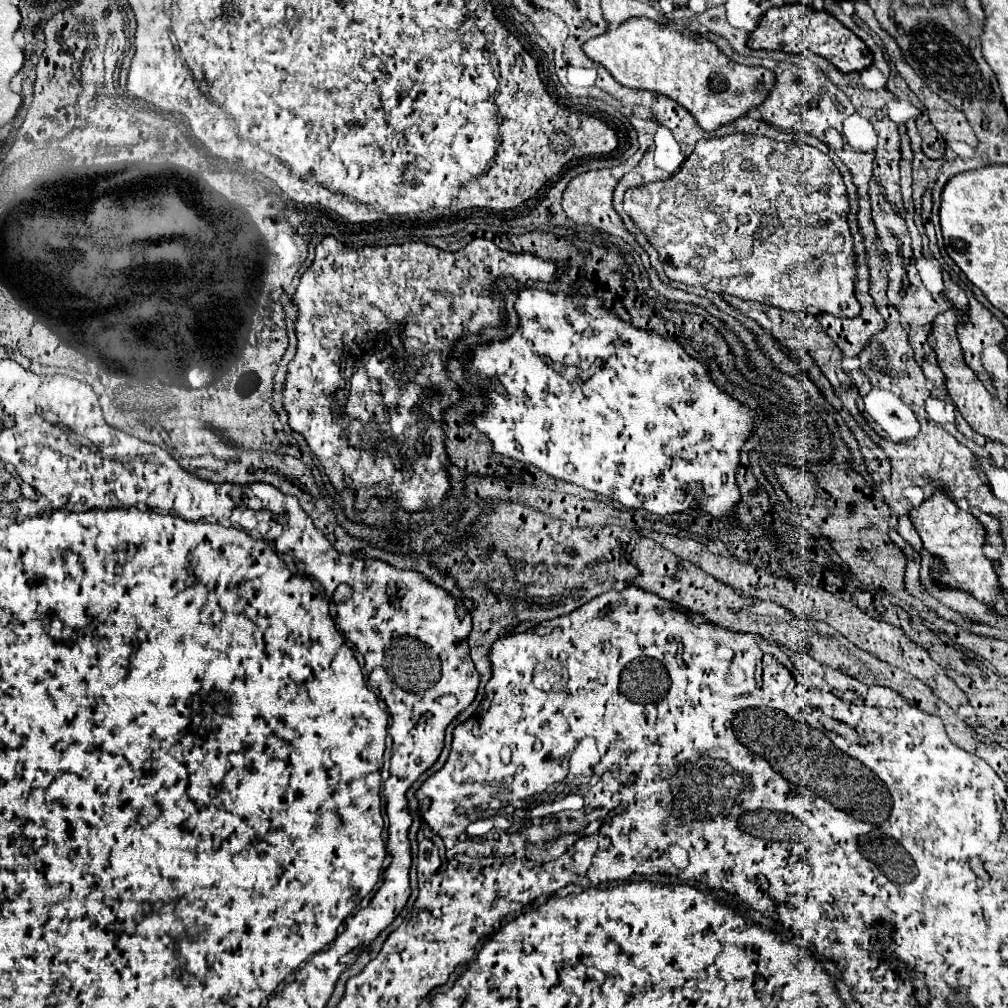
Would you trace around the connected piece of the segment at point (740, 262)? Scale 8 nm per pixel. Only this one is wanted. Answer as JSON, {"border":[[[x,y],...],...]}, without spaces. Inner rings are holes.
{"border":[[[730,133],[724,137],[712,137],[712,139],[700,139],[696,143],[696,149],[686,157],[682,163],[682,169],[668,177],[666,181],[656,183],[644,183],[640,187],[628,189],[624,195],[624,211],[632,217],[632,221],[640,227],[640,231],[648,237],[648,241],[660,251],[660,259],[664,265],[664,271],[668,279],[682,281],[686,285],[700,285],[710,287],[716,293],[730,293],[740,299],[752,299],[764,305],[780,307],[784,311],[808,311],[812,315],[830,313],[836,317],[858,317],[860,315],[860,303],[854,295],[856,287],[856,257],[854,257],[854,239],[850,235],[848,227],[848,211],[850,201],[846,193],[846,185],[842,181],[842,175],[838,167],[832,163],[832,159],[822,153],[816,147],[810,147],[806,143],[780,143],[762,135],[748,135],[748,133]],[[712,279],[718,281],[718,285],[710,283]]]}

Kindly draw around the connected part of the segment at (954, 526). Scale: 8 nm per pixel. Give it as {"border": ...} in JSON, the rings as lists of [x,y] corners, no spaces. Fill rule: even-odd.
{"border":[[[936,491],[932,499],[910,511],[910,519],[920,539],[924,541],[924,549],[948,563],[948,575],[944,575],[944,579],[948,579],[952,587],[964,587],[964,591],[972,591],[972,595],[976,595],[978,599],[992,599],[992,603],[996,603],[996,607],[1004,611],[1004,599],[1000,599],[1004,591],[1000,589],[998,575],[994,573],[992,561],[982,553],[982,547],[986,545],[986,533],[974,515],[958,509],[956,503],[948,499],[948,495]]]}

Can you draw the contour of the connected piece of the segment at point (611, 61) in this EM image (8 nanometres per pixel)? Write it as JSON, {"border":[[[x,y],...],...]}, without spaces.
{"border":[[[648,17],[630,19],[590,39],[584,45],[584,53],[592,61],[604,65],[618,83],[676,99],[694,115],[704,131],[714,131],[720,125],[744,117],[752,107],[768,99],[776,83],[770,69],[734,63],[704,35],[692,33],[680,23],[670,21],[662,25]]]}

